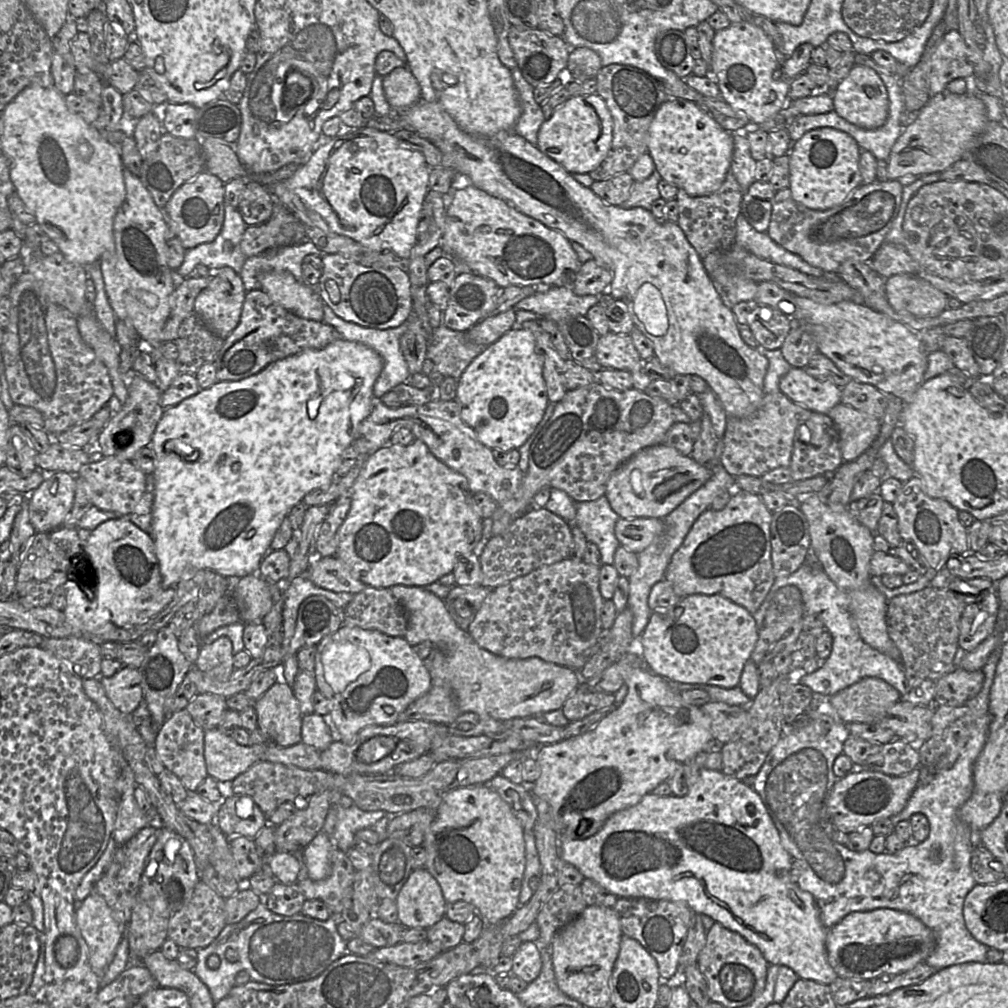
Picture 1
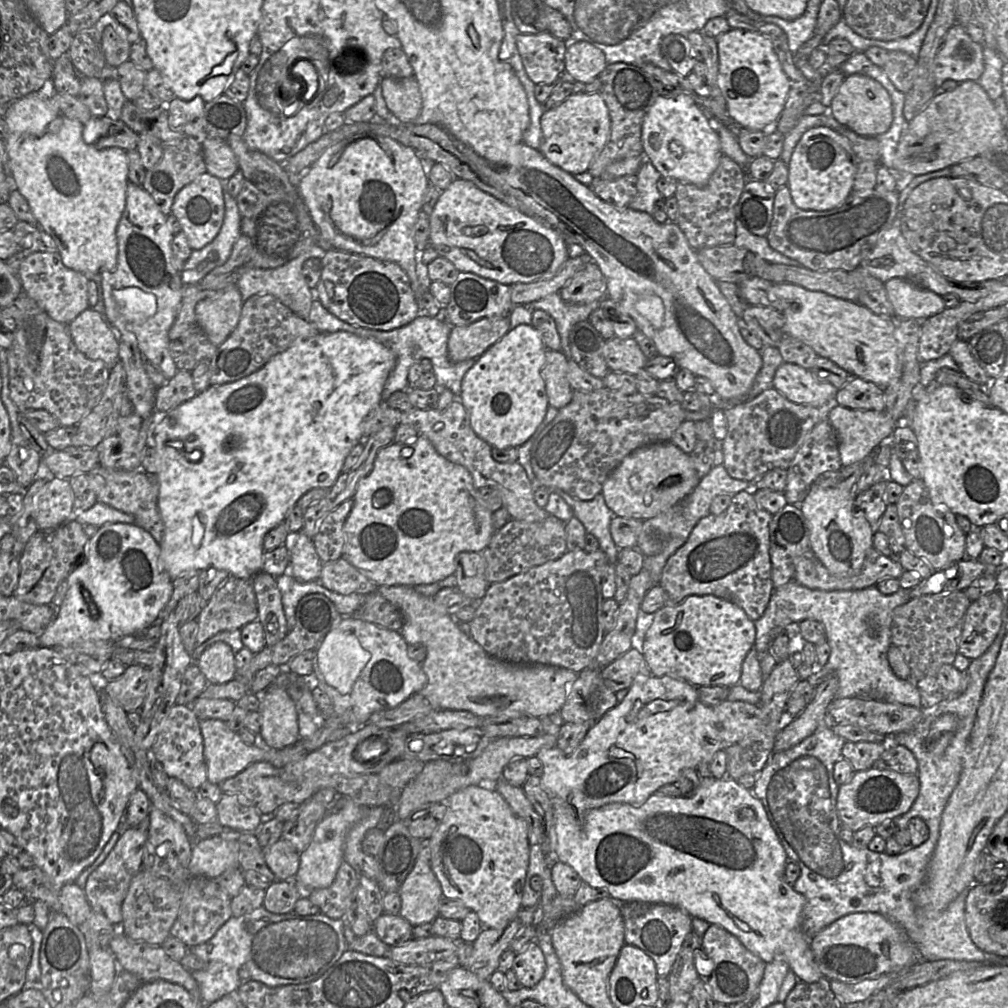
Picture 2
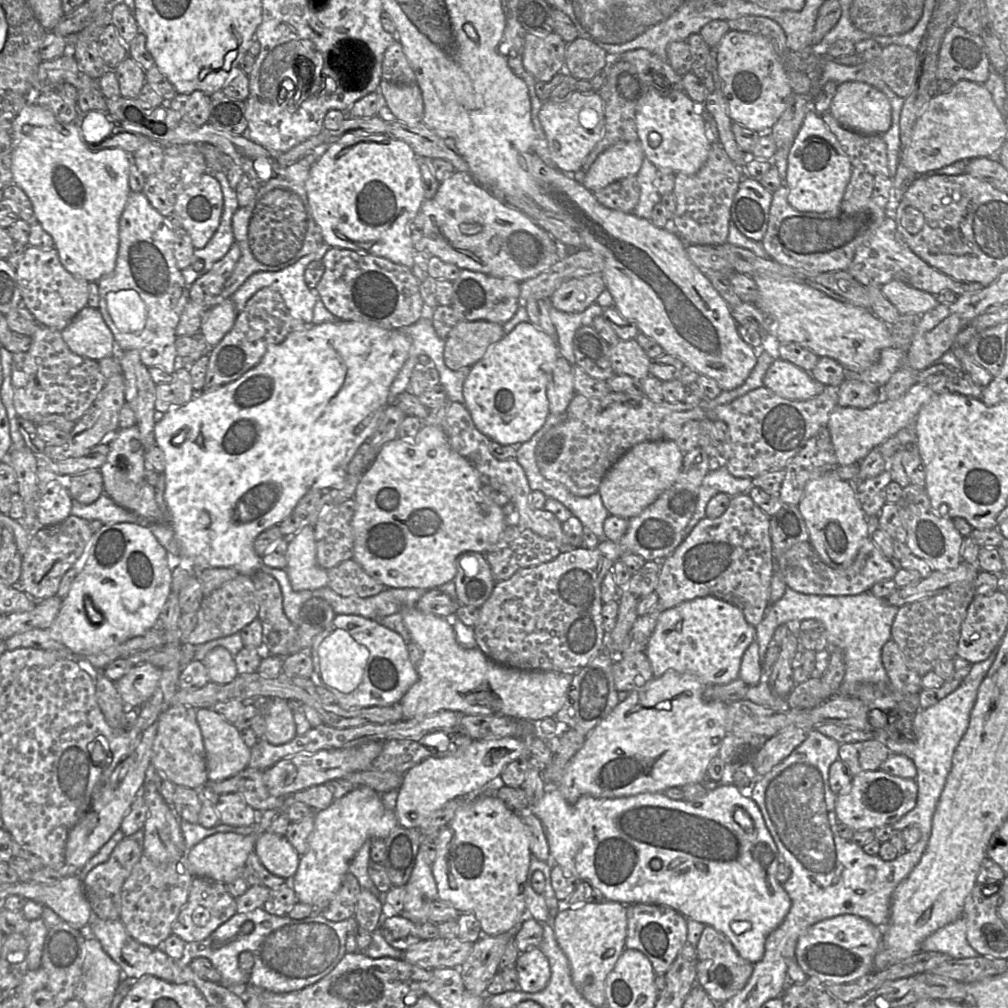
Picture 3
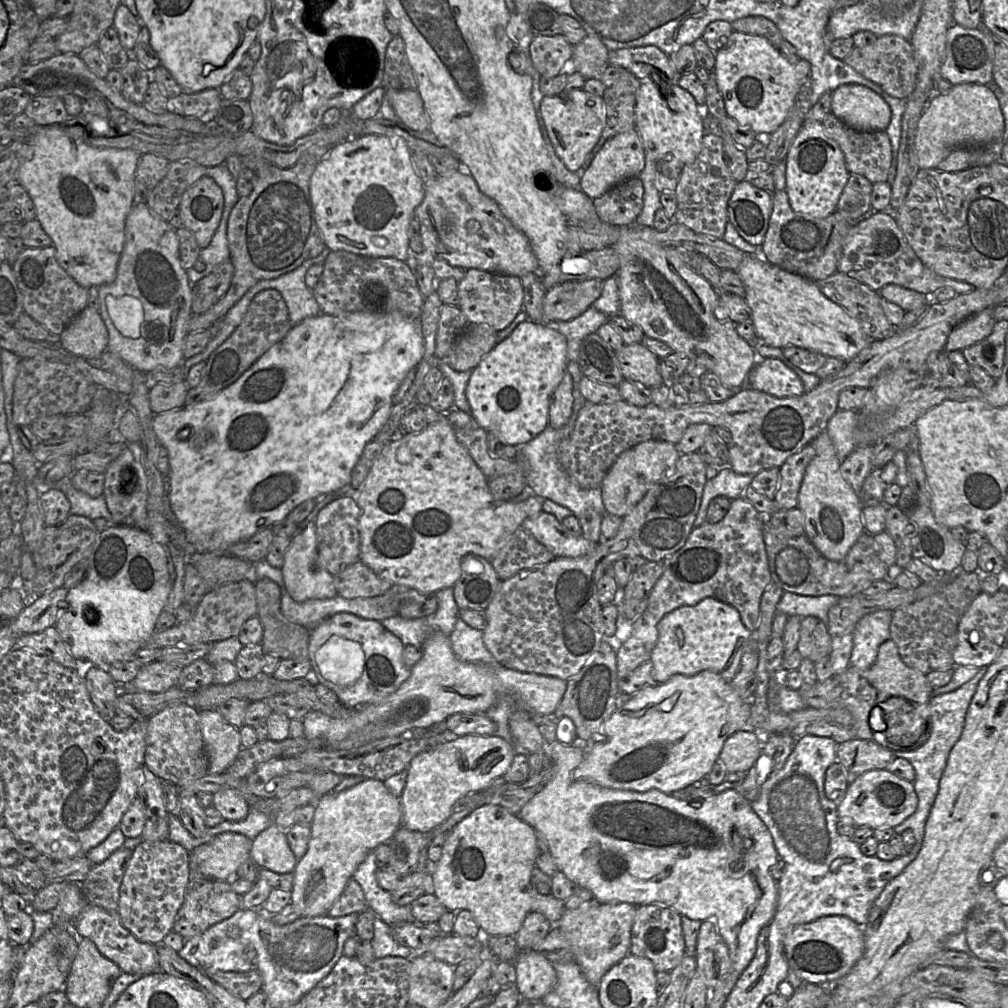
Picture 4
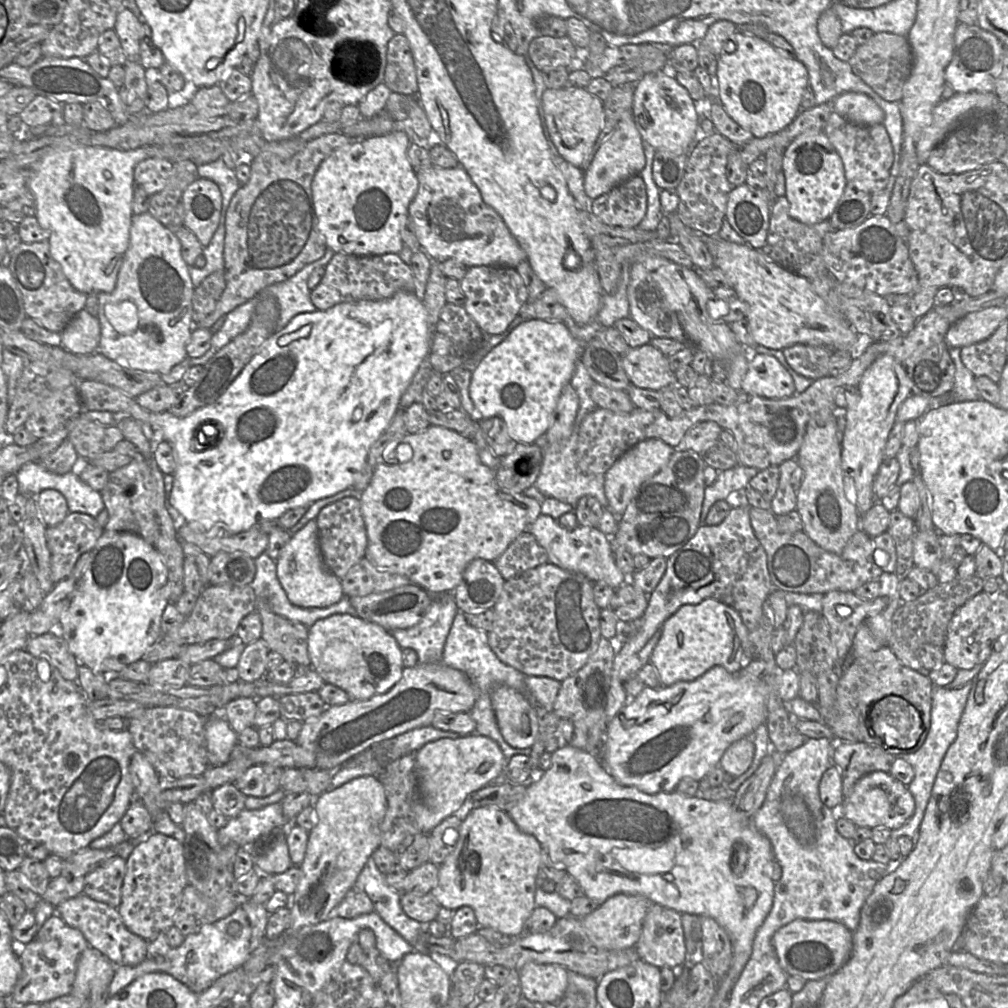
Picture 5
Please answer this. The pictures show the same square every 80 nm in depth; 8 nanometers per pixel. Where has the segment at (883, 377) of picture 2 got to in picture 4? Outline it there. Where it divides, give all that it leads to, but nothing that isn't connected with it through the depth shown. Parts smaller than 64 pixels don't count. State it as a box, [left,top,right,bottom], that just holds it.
[735,251,874,363]

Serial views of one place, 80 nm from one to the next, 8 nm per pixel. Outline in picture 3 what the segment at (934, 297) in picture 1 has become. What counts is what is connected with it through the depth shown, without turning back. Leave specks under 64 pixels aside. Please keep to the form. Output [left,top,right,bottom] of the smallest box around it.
[881,280,939,315]

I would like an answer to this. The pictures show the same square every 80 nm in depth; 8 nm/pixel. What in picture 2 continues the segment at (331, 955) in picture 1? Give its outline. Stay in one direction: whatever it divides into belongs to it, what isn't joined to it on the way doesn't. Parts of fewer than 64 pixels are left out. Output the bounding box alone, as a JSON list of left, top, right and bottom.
[189,905,391,1005]

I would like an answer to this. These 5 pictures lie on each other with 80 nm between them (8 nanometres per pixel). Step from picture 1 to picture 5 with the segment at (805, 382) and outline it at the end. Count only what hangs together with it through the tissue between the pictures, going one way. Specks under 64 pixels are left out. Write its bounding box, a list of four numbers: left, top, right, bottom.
[741,353,795,399]

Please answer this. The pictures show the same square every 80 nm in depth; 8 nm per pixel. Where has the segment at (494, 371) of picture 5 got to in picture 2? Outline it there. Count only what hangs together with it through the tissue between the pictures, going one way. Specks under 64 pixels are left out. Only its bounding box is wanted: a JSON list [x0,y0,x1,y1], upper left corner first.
[460,324,549,449]

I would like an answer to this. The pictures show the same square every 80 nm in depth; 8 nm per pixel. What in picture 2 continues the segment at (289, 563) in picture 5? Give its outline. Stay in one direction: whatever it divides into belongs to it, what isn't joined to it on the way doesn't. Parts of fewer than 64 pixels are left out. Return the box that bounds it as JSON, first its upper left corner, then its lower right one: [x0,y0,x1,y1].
[288,532,323,582]

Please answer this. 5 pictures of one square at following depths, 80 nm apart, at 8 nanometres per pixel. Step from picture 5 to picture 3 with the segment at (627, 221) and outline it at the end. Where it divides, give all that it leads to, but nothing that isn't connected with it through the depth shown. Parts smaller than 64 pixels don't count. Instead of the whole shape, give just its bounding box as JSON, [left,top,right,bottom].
[593,176,640,213]

